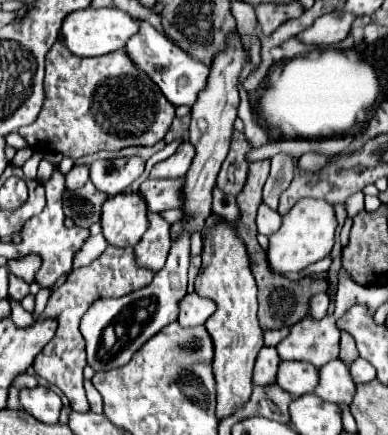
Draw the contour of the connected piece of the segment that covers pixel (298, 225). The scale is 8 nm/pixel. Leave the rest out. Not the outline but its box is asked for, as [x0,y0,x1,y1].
[267,199,335,275]

